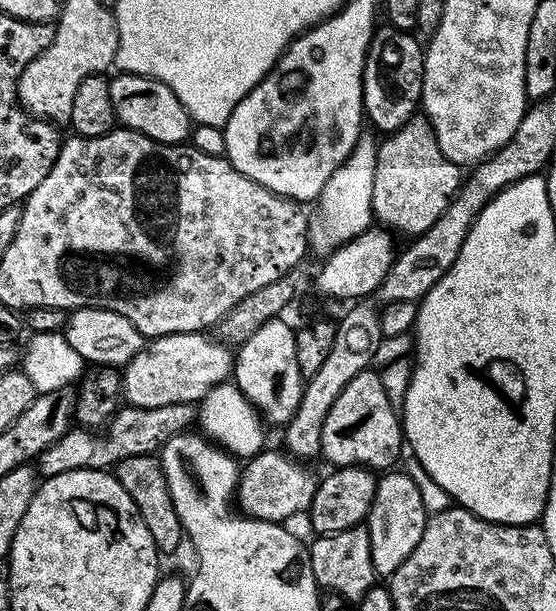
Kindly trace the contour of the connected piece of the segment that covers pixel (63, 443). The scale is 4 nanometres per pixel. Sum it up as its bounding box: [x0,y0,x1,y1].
[38,403,196,479]

